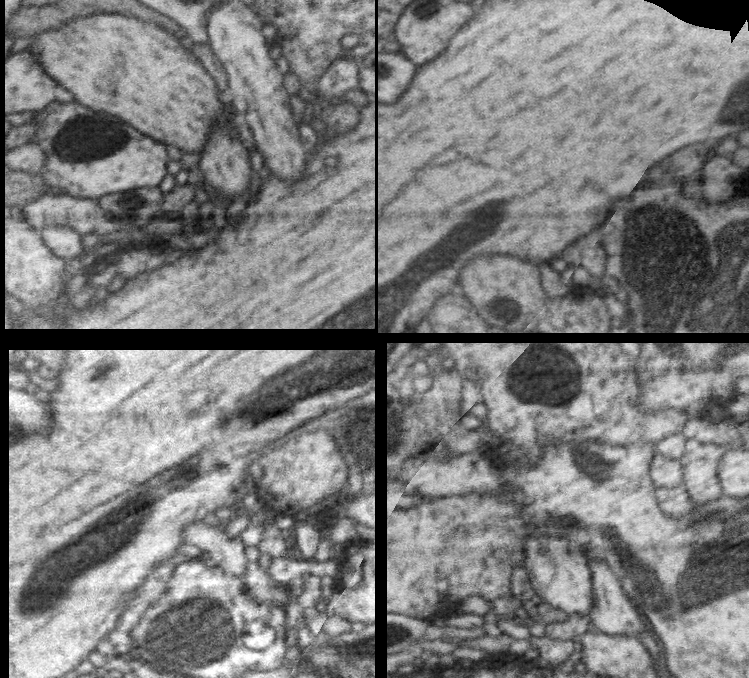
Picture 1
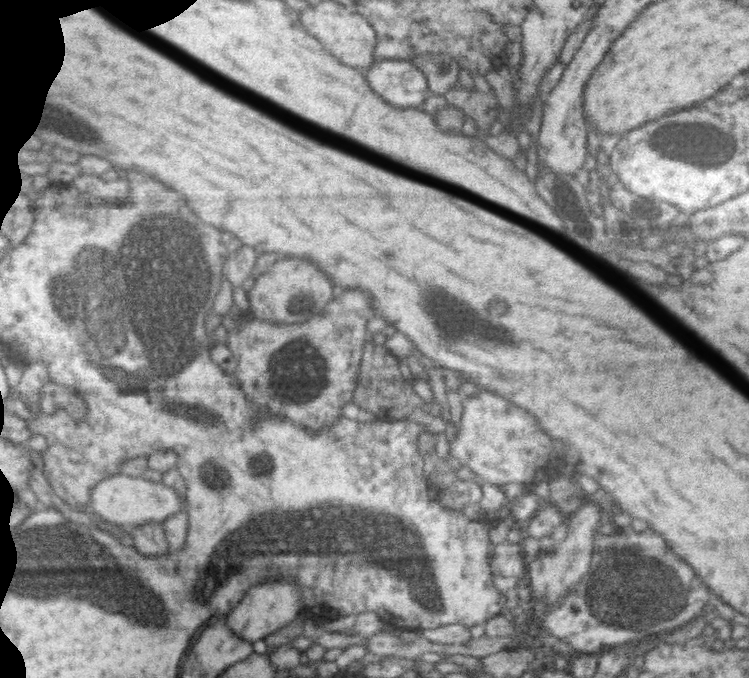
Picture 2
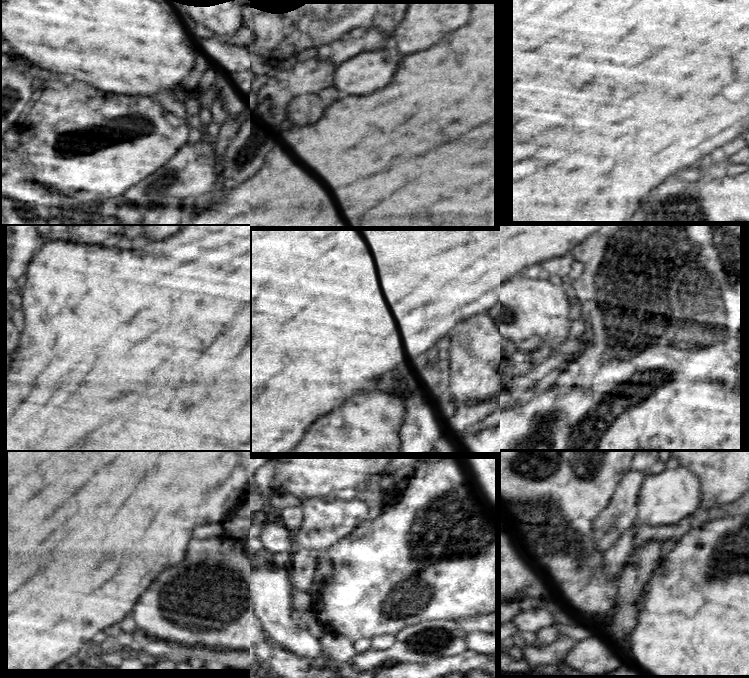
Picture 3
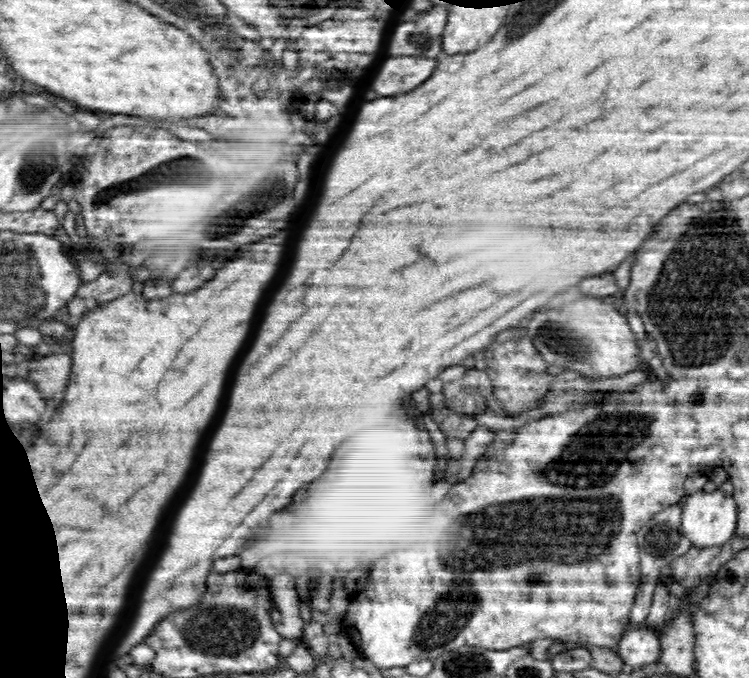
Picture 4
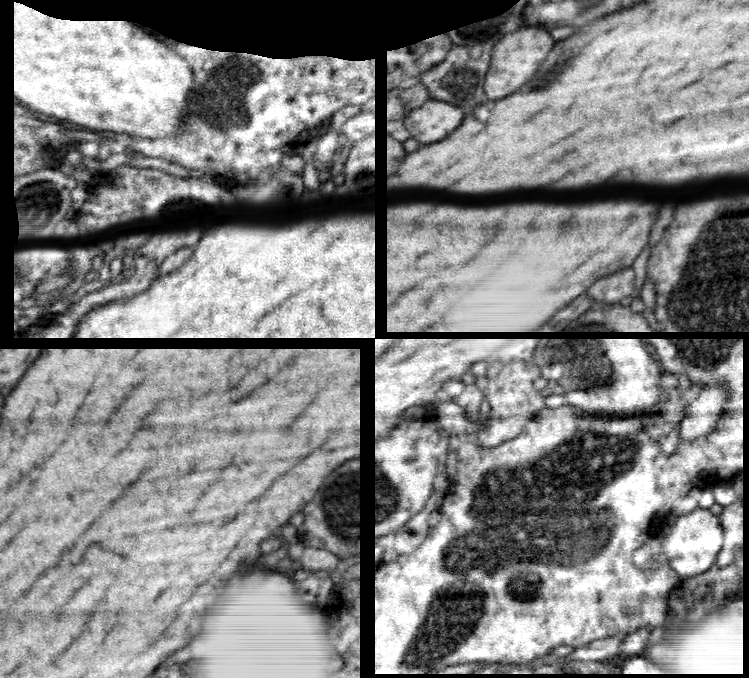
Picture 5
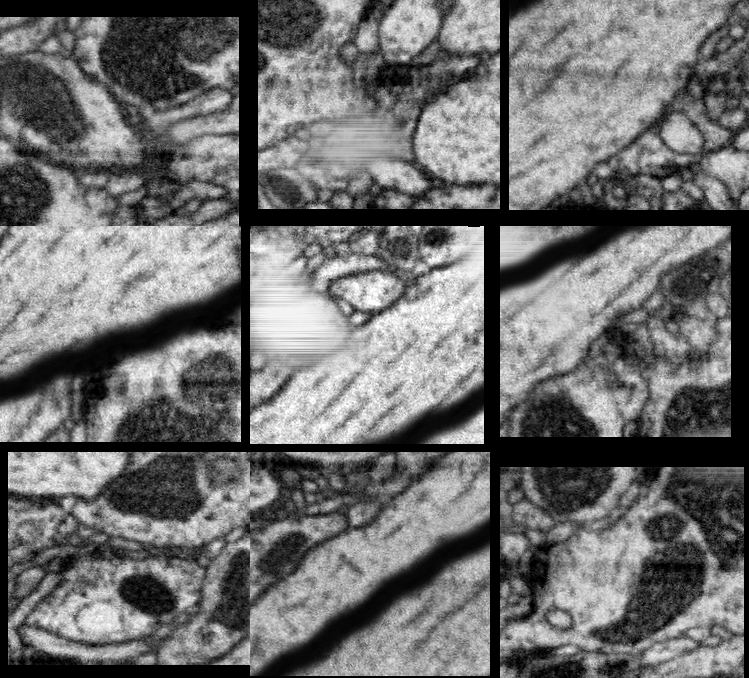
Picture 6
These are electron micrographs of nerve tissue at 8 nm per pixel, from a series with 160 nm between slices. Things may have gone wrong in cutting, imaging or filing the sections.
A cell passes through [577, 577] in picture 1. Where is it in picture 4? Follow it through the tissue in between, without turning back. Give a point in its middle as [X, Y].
[639, 647]

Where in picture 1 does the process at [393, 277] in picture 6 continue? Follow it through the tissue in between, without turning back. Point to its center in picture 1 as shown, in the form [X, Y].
[385, 77]

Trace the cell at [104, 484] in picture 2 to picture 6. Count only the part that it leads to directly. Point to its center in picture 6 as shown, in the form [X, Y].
[412, 22]

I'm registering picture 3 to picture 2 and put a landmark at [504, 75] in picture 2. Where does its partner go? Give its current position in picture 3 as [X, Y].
[263, 76]

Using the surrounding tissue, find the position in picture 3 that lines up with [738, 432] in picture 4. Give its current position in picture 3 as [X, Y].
[680, 413]

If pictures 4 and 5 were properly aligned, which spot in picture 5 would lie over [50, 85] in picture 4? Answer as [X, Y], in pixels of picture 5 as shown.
[57, 113]

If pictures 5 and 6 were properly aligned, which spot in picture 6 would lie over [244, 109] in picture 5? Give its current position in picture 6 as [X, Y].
[200, 494]

